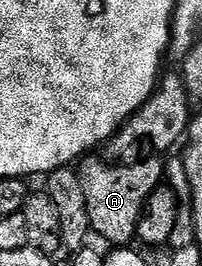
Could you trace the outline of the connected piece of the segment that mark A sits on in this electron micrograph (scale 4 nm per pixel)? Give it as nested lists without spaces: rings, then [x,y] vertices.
[[[96,155],[81,160],[78,165],[82,195],[86,195],[86,211],[92,224],[91,232],[96,233],[112,247],[128,247],[136,241],[136,228],[140,214],[144,211],[144,202],[155,189],[161,188],[164,177],[164,165],[159,156],[137,159],[134,164],[109,163],[99,161]]]

